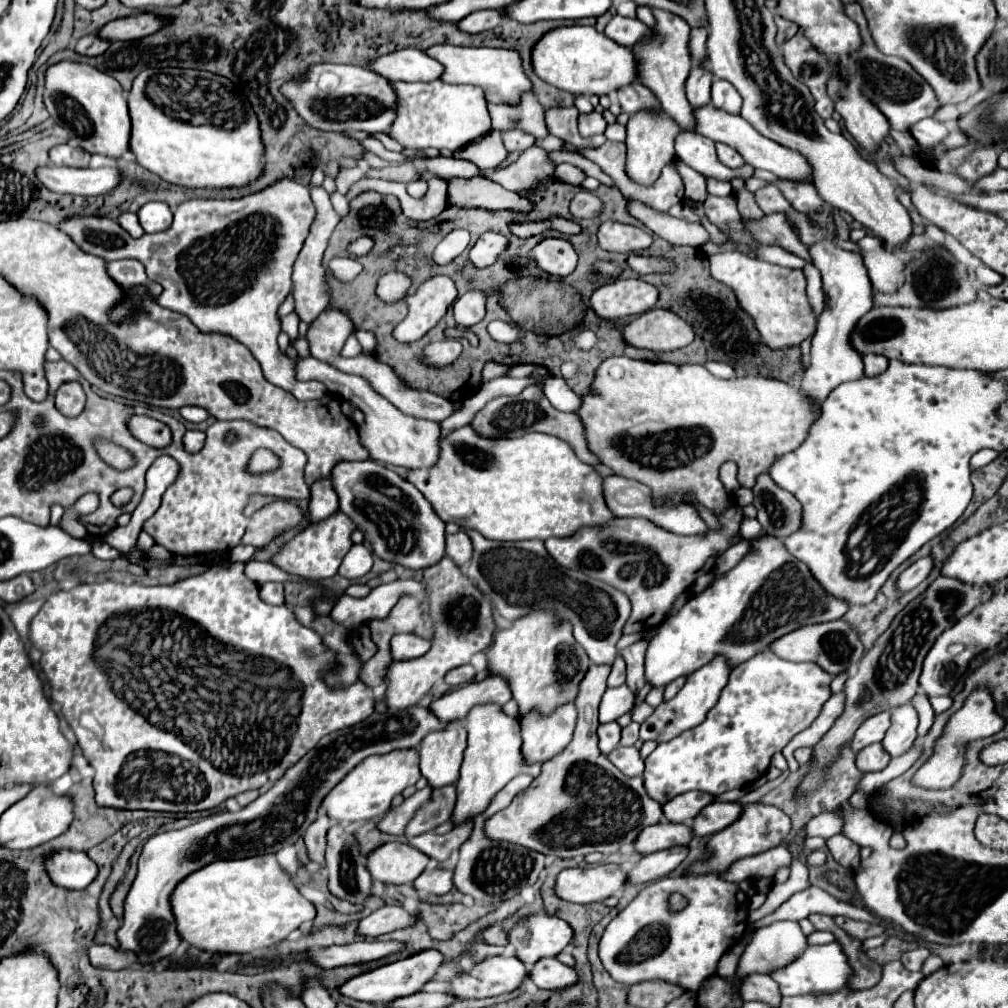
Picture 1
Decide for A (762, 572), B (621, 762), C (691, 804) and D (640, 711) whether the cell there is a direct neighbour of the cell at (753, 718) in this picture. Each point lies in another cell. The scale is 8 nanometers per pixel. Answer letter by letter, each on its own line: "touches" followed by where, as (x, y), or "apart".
A: touches (750, 658)
B: touches (644, 766)
C: touches (688, 792)
D: apart

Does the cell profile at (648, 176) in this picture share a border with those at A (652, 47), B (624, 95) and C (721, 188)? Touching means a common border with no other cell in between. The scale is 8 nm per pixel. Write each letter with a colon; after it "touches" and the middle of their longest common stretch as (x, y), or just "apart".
A: touches (673, 118)
B: touches (645, 109)
C: apart

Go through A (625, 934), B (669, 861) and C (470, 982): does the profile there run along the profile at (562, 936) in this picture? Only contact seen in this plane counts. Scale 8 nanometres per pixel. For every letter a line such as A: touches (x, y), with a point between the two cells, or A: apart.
A: apart
B: apart
C: touches (523, 963)

